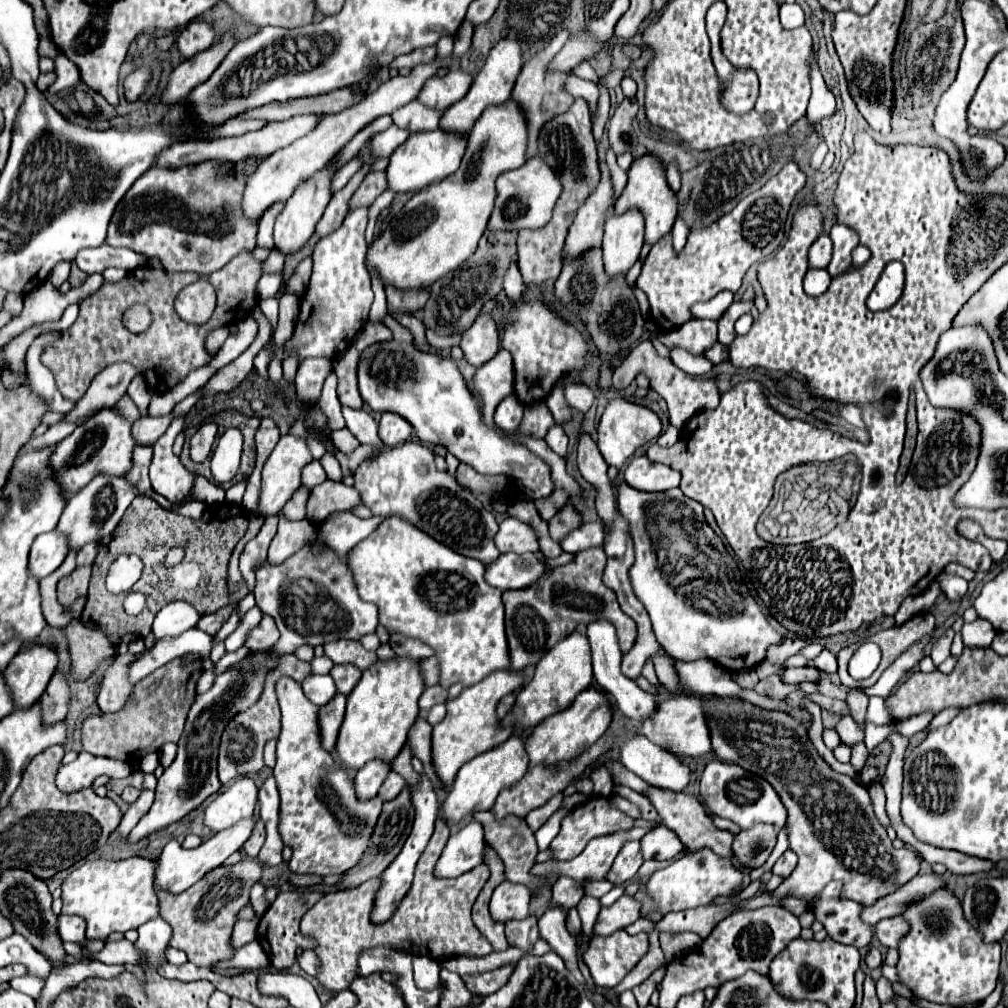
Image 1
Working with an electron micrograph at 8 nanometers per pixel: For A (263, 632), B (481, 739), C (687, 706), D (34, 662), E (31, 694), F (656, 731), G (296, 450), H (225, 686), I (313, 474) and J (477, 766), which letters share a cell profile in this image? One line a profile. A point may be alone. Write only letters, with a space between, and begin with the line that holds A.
A
B
C F
D E
G
H
I
J

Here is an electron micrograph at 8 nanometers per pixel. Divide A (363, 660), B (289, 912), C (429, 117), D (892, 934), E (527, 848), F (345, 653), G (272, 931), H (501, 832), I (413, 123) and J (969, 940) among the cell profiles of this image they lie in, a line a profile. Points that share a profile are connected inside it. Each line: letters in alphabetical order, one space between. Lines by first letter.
A F
B G
C I
D
E H
J

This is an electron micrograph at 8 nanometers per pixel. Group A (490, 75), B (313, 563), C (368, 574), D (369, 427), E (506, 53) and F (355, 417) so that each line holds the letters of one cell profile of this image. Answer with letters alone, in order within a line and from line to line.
A E
B
C
D F

